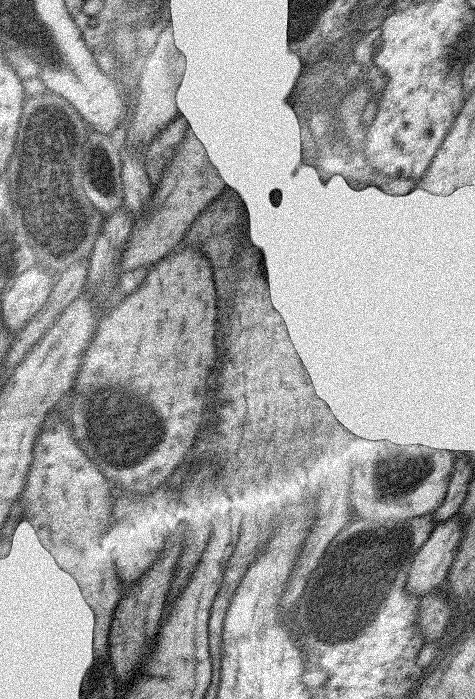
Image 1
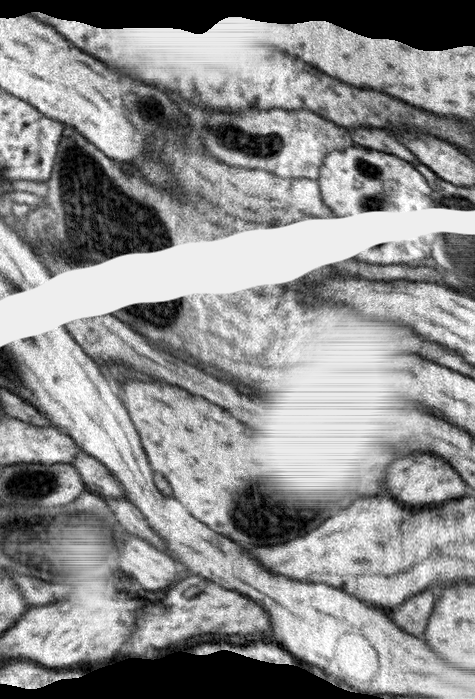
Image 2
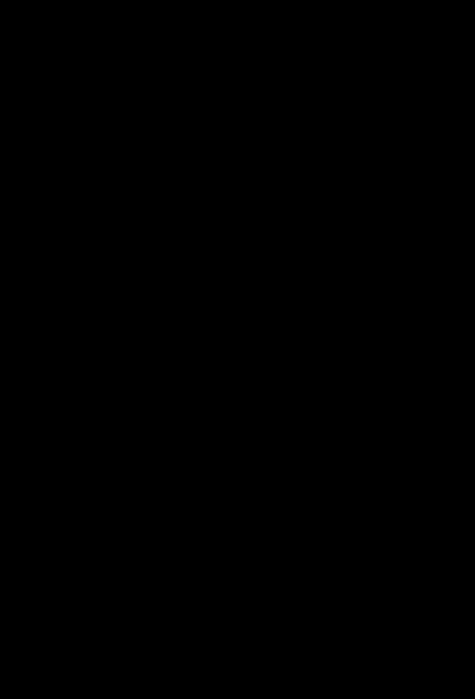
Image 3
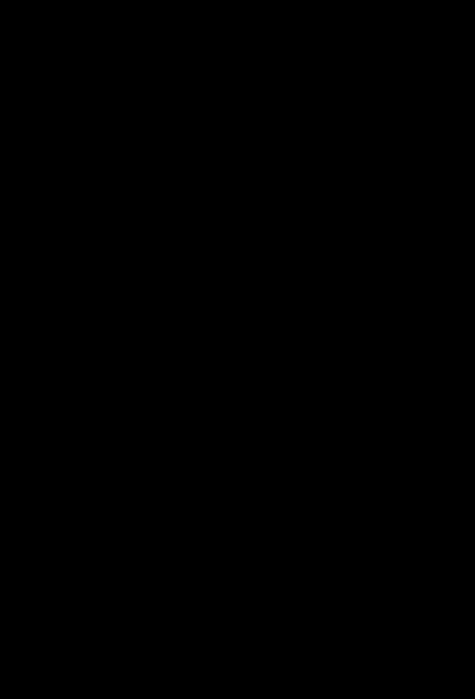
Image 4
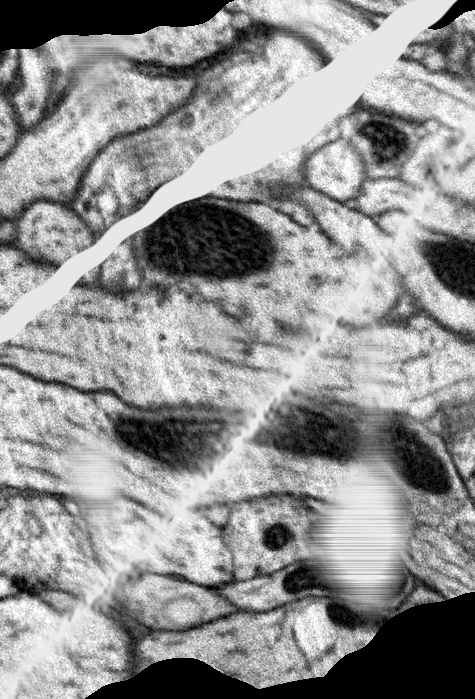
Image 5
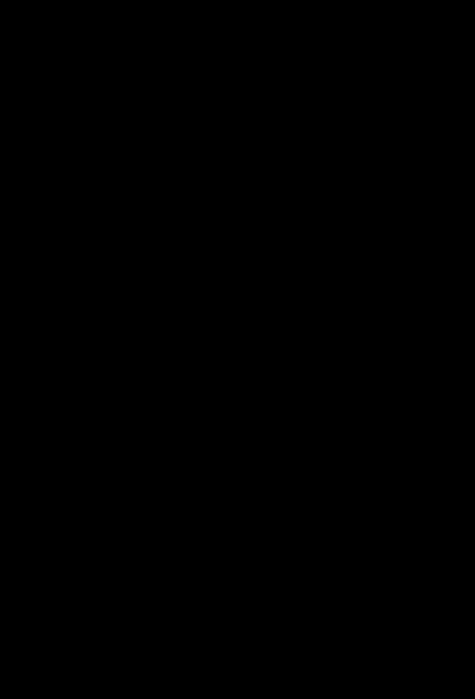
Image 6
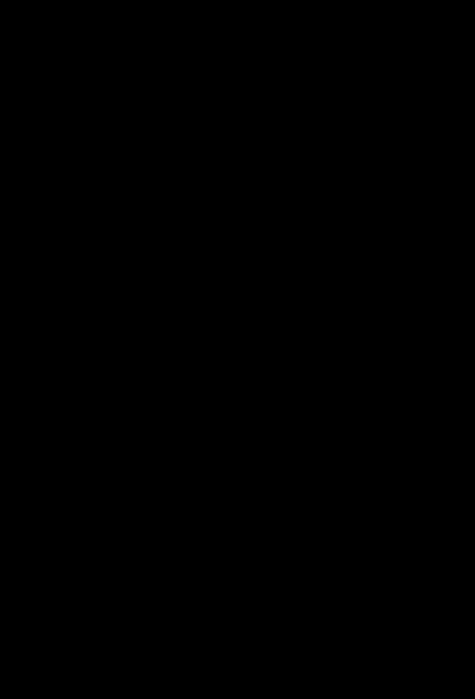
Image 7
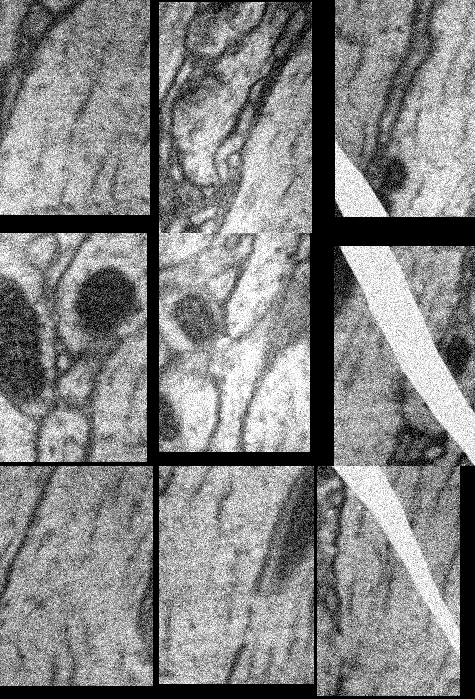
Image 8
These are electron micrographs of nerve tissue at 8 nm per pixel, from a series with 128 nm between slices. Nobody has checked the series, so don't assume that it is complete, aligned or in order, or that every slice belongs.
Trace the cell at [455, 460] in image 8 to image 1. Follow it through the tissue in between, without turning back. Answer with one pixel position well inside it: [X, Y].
[403, 471]

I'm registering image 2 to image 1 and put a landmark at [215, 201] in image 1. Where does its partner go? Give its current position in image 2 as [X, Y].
[92, 363]

